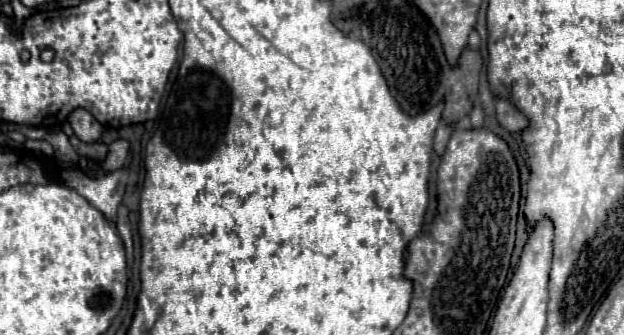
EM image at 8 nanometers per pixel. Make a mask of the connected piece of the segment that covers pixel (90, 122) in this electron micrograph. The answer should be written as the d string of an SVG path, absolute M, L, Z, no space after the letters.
M82 107L74 109L68 117L72 129L74 129L74 135L86 143L92 143L92 141L98 141L100 139L100 133L102 133L102 125Z

